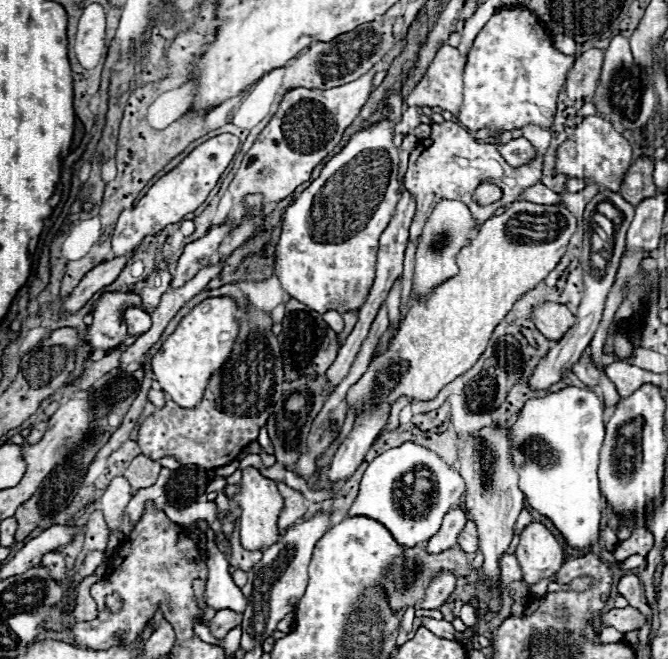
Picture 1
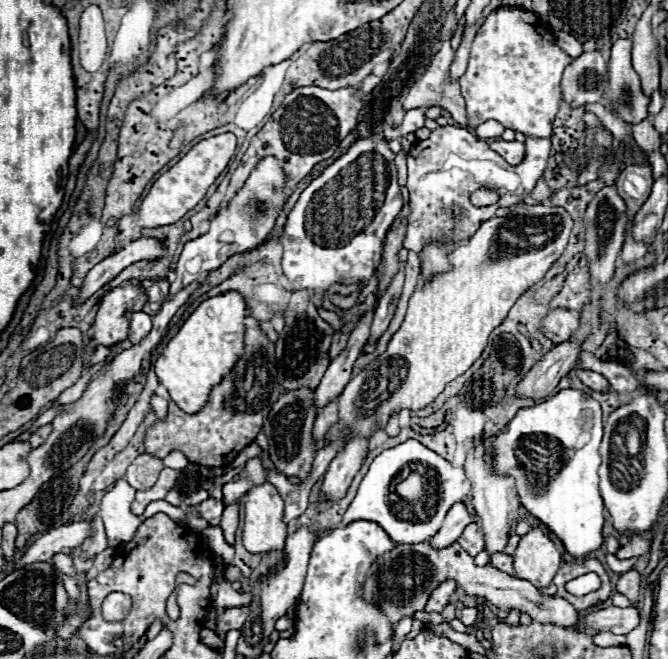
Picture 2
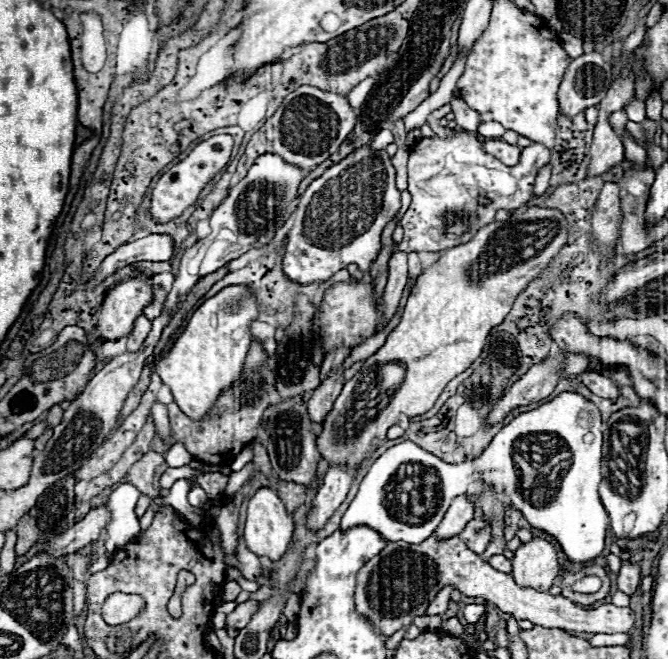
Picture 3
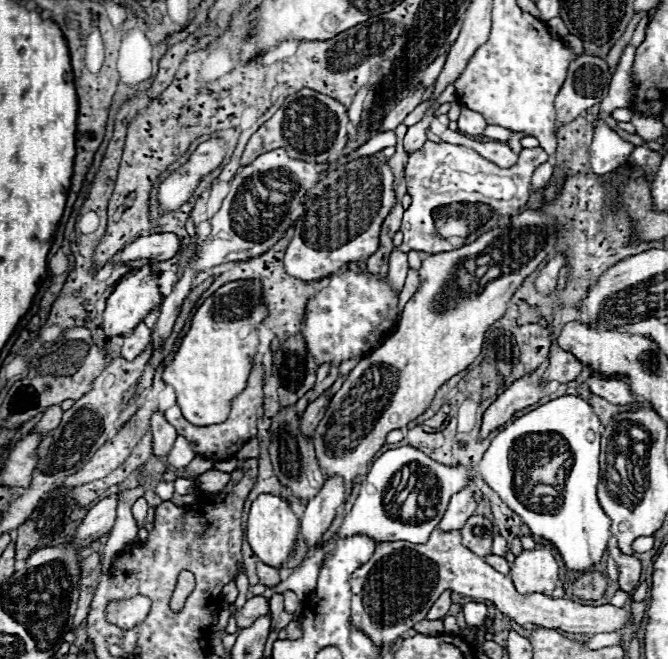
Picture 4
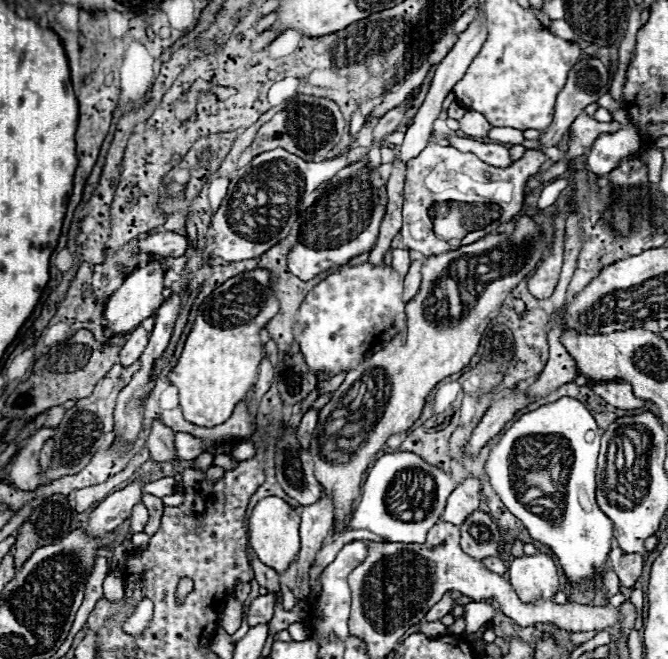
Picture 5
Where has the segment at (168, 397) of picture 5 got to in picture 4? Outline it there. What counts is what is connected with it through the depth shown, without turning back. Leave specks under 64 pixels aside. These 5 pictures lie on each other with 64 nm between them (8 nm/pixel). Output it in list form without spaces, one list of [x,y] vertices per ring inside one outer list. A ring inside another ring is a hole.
[[[167,385],[166,388],[160,392],[159,410],[165,411],[174,404],[176,404],[175,390],[172,386]]]

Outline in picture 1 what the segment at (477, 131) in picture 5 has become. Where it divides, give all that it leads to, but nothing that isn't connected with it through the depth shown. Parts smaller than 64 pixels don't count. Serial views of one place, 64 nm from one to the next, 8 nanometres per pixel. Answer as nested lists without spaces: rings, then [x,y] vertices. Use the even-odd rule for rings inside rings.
[[[444,44],[432,60],[428,72],[408,96],[408,106],[440,106],[442,110],[458,114],[462,104],[462,72],[466,56]]]

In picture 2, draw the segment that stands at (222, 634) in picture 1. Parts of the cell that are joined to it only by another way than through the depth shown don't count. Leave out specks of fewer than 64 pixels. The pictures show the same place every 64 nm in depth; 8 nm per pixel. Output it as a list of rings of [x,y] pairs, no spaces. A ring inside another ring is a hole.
[[[228,608],[222,612],[220,620],[216,622],[216,634],[226,634],[228,630],[242,628],[248,618],[248,608]]]

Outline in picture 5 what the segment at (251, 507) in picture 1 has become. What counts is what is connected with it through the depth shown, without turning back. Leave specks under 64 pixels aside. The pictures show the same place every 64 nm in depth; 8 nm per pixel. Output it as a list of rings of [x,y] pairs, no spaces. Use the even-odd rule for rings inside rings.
[[[266,496],[254,506],[254,510],[250,514],[250,522],[248,522],[248,526],[250,526],[248,536],[250,536],[250,544],[252,544],[254,552],[266,566],[274,568],[276,572],[282,572],[294,562],[294,558],[300,550],[298,524],[300,524],[300,516],[296,514],[296,510],[278,496]]]

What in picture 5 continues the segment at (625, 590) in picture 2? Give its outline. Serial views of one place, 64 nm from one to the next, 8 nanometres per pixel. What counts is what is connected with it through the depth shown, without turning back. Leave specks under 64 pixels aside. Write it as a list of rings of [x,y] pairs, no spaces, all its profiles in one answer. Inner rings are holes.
[[[619,547],[610,550],[610,562],[614,572],[620,576],[620,584],[624,588],[632,588],[642,574],[642,556],[626,554]]]

